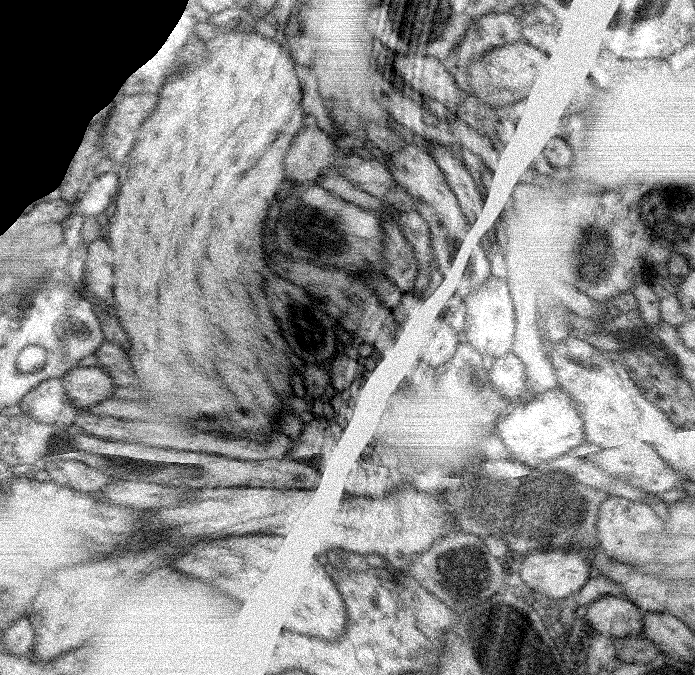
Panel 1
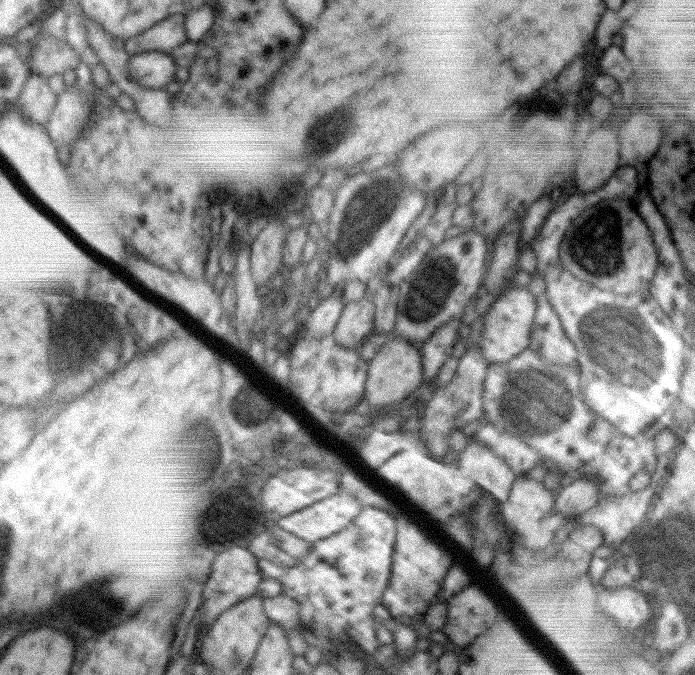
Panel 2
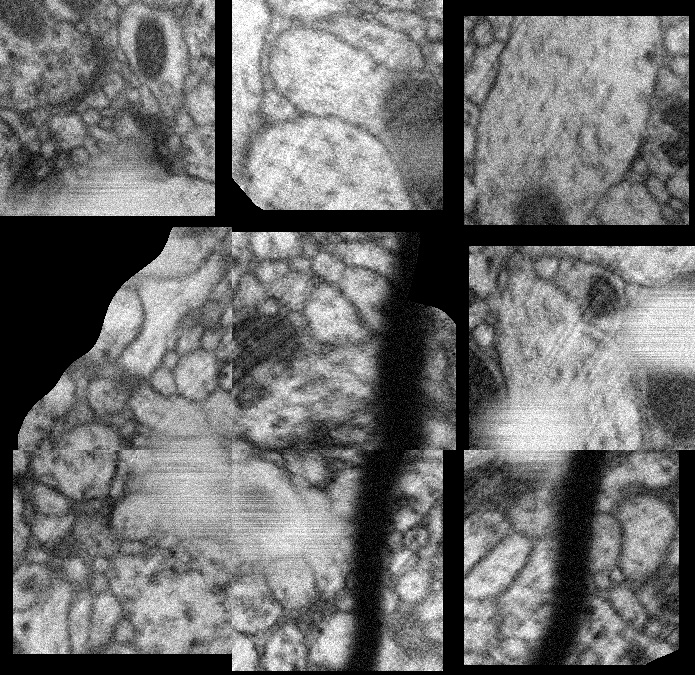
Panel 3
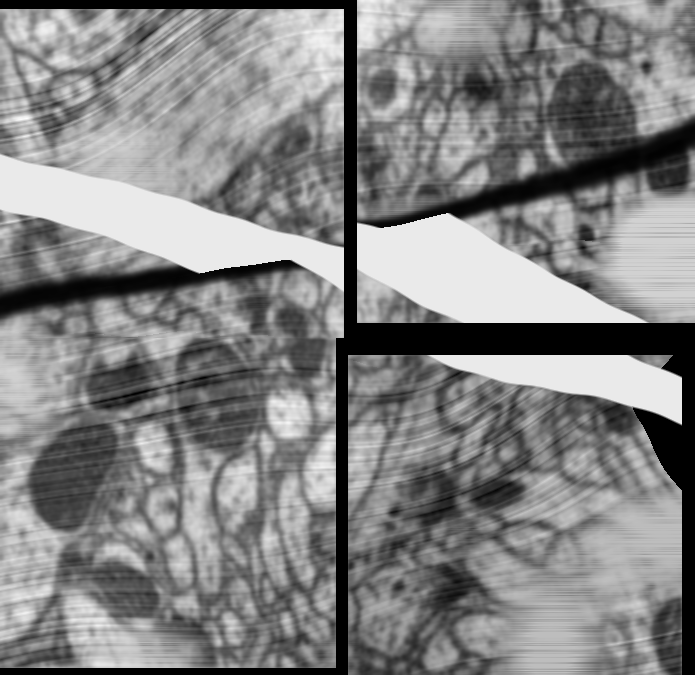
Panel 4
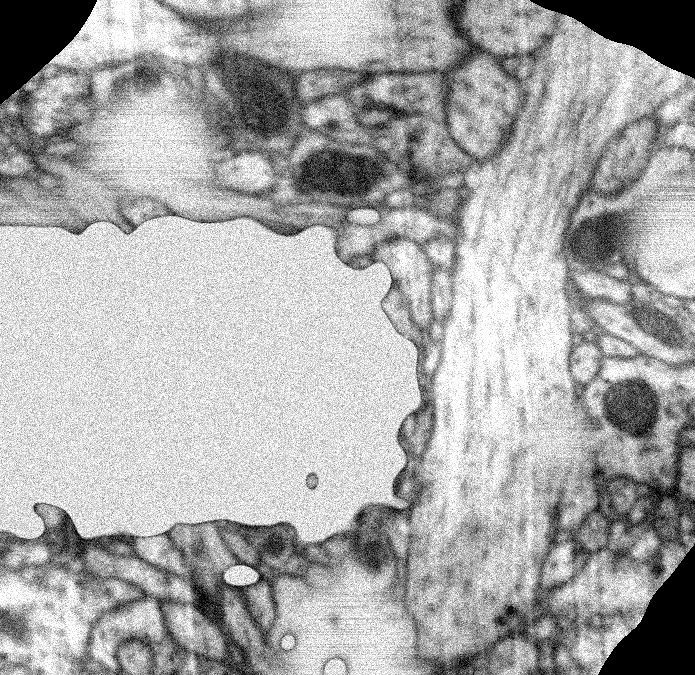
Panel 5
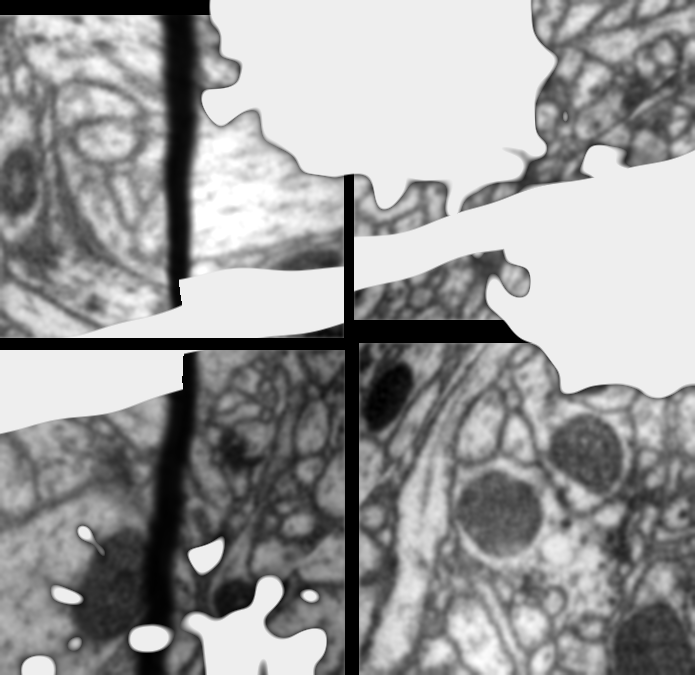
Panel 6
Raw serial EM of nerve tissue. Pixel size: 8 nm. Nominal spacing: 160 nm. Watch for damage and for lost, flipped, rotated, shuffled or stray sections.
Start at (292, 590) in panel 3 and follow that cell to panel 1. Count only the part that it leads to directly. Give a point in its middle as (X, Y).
(490, 318)

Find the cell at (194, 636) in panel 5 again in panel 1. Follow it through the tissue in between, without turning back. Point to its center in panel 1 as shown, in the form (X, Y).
(426, 74)

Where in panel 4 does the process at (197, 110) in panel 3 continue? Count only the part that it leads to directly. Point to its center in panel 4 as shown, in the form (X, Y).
(301, 288)

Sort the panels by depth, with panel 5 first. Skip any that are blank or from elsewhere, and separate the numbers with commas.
5, 4, 1, 6, 2, 3

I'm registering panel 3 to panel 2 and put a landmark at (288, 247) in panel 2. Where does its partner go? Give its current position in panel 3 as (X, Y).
(114, 96)

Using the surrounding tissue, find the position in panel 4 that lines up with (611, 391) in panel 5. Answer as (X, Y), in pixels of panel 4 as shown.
(86, 38)

